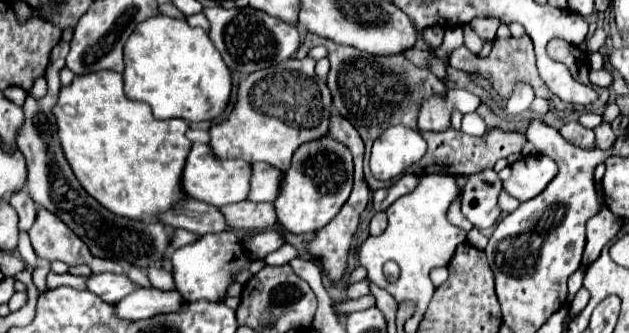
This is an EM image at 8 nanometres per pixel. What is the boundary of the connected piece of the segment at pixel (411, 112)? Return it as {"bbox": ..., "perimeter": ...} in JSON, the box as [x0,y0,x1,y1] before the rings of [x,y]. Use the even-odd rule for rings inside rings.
{"bbox":[295,33,445,151],"perimeter":[[[307,33],[305,35],[305,41],[299,46],[299,51],[295,53],[295,57],[305,57],[307,49],[313,47],[313,45],[325,45],[327,47],[327,57],[331,61],[331,69],[329,69],[329,75],[327,75],[327,85],[331,89],[331,95],[333,95],[333,107],[337,109],[339,115],[343,115],[345,119],[349,119],[355,129],[361,133],[363,141],[365,141],[365,147],[369,151],[369,147],[373,145],[373,141],[381,135],[383,127],[389,127],[389,125],[407,125],[411,129],[415,129],[415,119],[417,119],[417,111],[419,111],[419,101],[425,101],[427,95],[431,93],[445,93],[445,85],[441,83],[439,77],[435,77],[431,71],[427,69],[419,69],[415,67],[405,55],[385,55],[385,57],[375,57],[375,55],[367,55],[367,53],[361,53],[353,47],[343,47],[343,45],[337,45],[333,41],[325,41],[325,37],[317,37],[315,33]]]}

